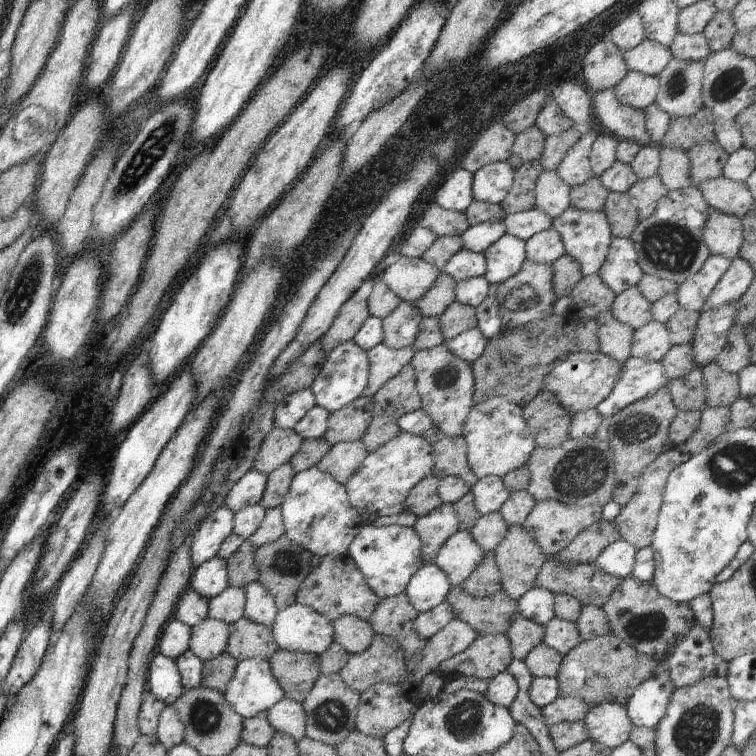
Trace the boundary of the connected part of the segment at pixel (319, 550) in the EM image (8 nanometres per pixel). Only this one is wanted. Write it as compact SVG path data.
M317 466L295 473L280 508L285 535L319 557L346 555L361 525L356 508L348 502L344 485L338 484L333 476L322 472Z

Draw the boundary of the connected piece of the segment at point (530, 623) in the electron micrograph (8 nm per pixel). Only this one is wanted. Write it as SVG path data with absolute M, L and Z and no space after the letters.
M516 612L512 626L508 628L505 635L511 642L513 658L525 661L532 648L543 642L545 626L533 620L528 620L520 615L520 612Z

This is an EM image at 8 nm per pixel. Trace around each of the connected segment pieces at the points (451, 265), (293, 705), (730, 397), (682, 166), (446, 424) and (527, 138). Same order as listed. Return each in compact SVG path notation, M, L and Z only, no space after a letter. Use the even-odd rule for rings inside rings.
M460 249L444 266L443 272L454 280L463 281L472 277L484 277L486 274L486 258L483 253Z
M284 697L266 712L275 731L291 736L297 743L305 737L306 714L302 703Z
M715 362L701 371L706 385L706 406L726 408L741 397L737 373L727 373Z
M660 146L660 164L657 175L668 191L677 191L692 185L690 160L686 150L672 146Z
M444 343L414 353L411 360L416 375L416 386L422 406L440 432L450 438L463 436L466 418L473 407L475 378L471 364L456 358Z
M532 126L515 135L512 154L507 160L513 169L533 160L541 160L545 146L545 134L536 126Z

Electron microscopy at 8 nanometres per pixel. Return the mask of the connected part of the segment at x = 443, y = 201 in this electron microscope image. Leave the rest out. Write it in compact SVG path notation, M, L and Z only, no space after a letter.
M457 169L436 191L435 202L442 208L464 212L473 198L473 174L466 169Z

